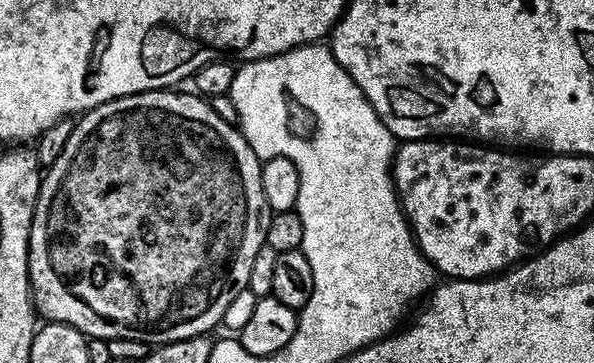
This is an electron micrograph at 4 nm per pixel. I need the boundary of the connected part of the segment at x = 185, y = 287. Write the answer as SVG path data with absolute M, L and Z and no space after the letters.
M171 88L148 89L144 93L119 97L88 110L73 124L70 139L66 139L66 147L62 155L58 155L58 163L54 163L43 174L30 231L28 278L32 284L32 303L45 322L57 321L69 325L89 339L100 337L107 342L138 339L149 347L155 347L212 331L208 329L223 322L226 307L230 307L234 295L248 288L254 255L258 255L265 244L266 206L260 174L262 163L254 155L250 143L246 143L240 134L239 128L226 123L226 119L218 119L205 98L192 91L176 92L180 91Z

